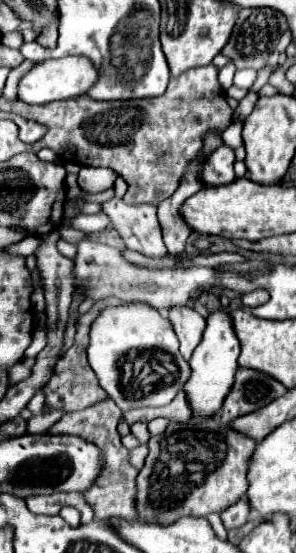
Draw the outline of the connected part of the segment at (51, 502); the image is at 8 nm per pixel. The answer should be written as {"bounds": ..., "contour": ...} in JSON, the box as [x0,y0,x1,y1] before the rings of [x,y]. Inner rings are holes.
{"bounds":[27,493,93,519],"contour":[[[53,493],[53,495],[35,495],[29,497],[27,509],[35,515],[59,515],[61,507],[73,505],[81,511],[83,519],[93,519],[93,509],[85,503],[83,493]]]}

